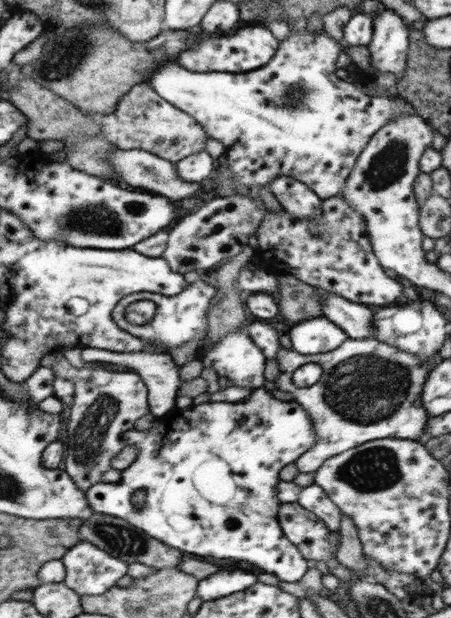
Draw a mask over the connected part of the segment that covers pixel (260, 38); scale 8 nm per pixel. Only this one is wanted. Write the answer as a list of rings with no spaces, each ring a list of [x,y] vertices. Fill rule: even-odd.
[[[263,23],[240,25],[234,31],[222,36],[212,36],[204,39],[202,45],[196,43],[194,48],[178,54],[177,61],[189,70],[226,71],[226,73],[244,73],[266,65],[279,47],[278,39]]]

